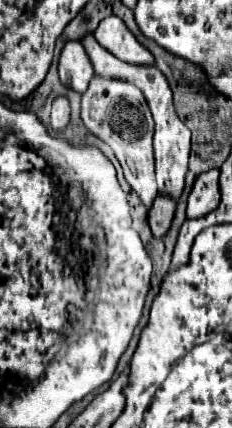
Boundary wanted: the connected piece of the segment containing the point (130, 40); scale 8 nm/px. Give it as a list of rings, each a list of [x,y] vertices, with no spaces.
[[[115,16],[103,20],[93,36],[107,52],[117,56],[119,60],[139,66],[153,66],[153,56],[149,54],[149,50],[143,48],[137,38],[125,28],[125,24],[121,24],[121,20],[117,20]]]

